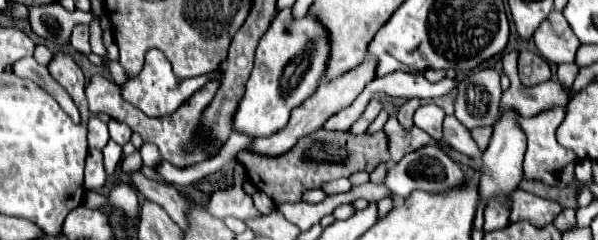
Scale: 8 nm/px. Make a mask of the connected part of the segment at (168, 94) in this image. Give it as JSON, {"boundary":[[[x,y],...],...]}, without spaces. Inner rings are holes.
{"boundary":[[[149,49],[145,55],[145,65],[141,69],[139,75],[131,77],[125,87],[123,87],[123,97],[133,103],[135,107],[139,107],[143,113],[147,113],[149,117],[161,117],[161,115],[169,115],[173,113],[185,99],[189,99],[197,89],[201,89],[207,81],[211,81],[215,75],[221,73],[221,67],[217,67],[211,73],[199,75],[199,77],[191,77],[187,81],[177,81],[173,75],[170,62],[159,49]]]}

